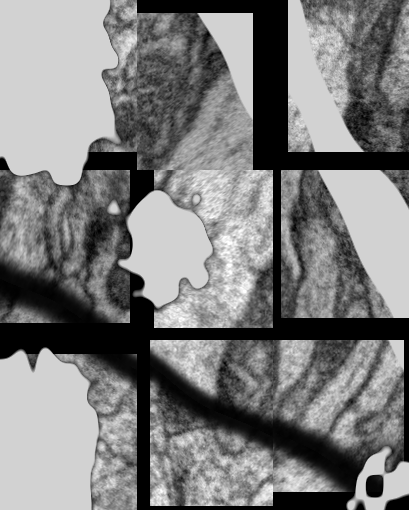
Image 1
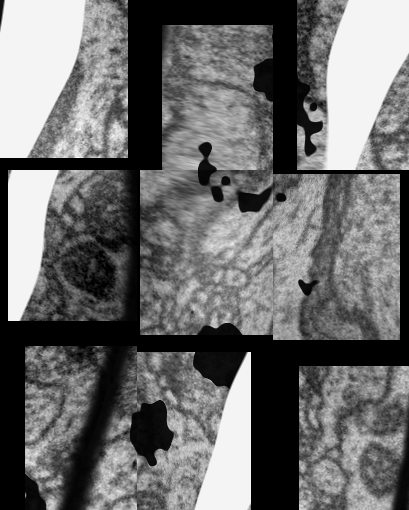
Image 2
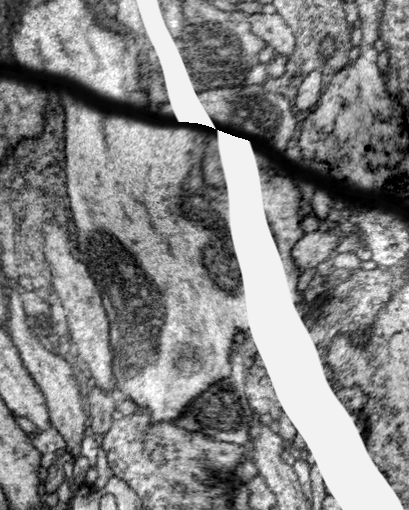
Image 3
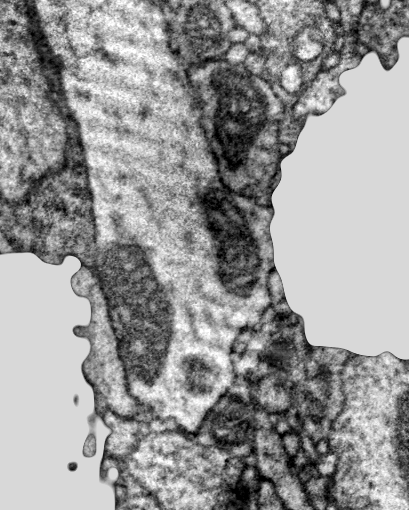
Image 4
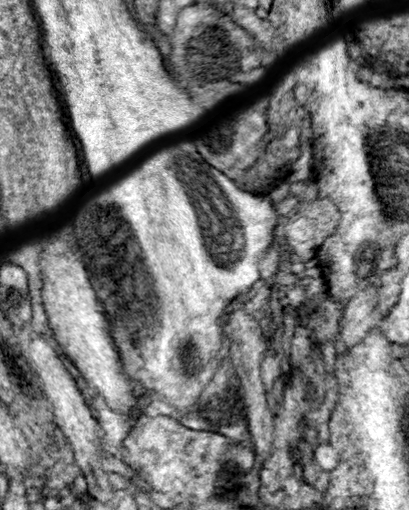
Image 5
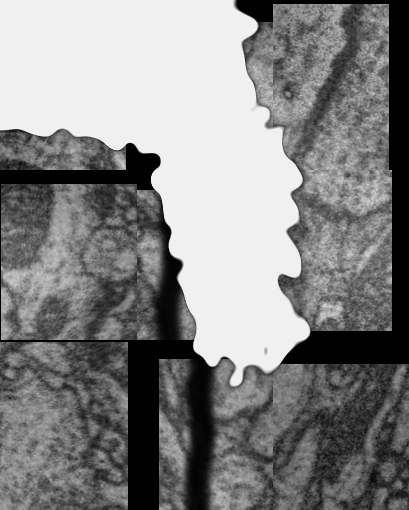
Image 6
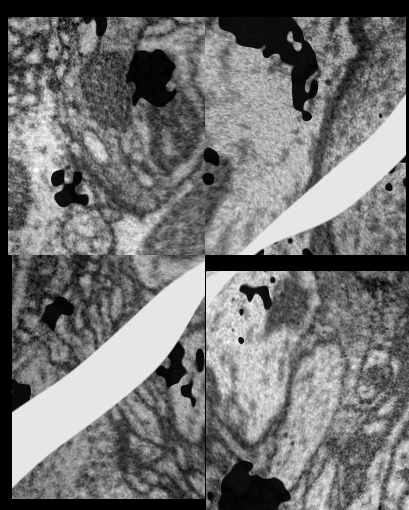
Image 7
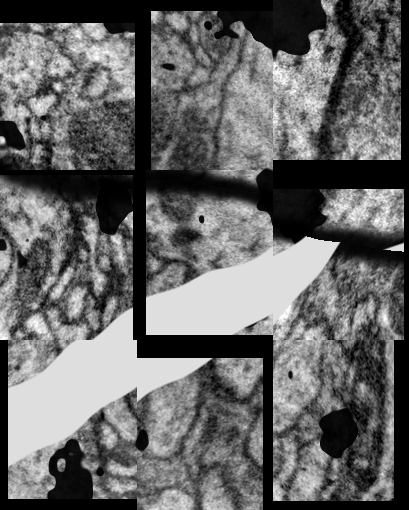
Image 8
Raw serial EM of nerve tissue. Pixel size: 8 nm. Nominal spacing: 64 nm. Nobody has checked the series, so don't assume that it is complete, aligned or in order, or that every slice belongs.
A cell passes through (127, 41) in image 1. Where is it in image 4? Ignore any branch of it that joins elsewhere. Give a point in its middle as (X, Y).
(245, 14)

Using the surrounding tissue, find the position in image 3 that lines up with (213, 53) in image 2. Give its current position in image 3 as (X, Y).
(46, 180)

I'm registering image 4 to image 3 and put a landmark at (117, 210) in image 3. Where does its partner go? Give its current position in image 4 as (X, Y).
(146, 217)

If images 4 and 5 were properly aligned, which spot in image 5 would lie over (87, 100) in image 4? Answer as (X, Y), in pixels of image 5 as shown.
(91, 121)

